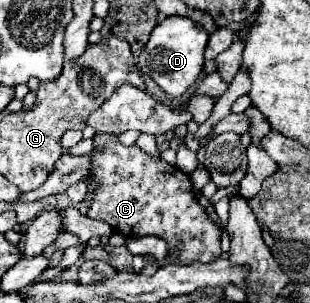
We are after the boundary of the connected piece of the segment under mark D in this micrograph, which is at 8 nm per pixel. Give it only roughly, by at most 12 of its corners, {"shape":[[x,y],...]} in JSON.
{"shape":[[168,16],[138,58],[180,98],[204,68],[208,32]]}

